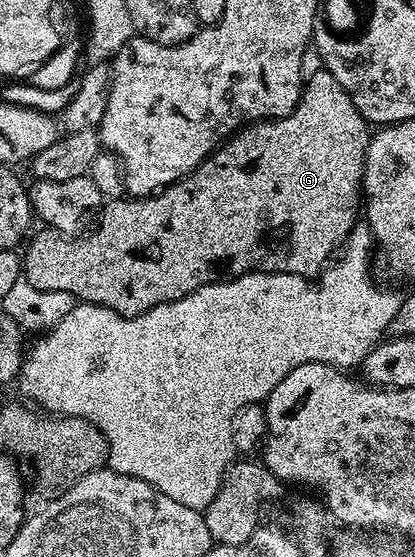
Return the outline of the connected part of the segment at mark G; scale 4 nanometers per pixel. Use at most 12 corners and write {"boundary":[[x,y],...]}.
{"boundary":[[306,77],[190,176],[21,252],[37,290],[139,316],[220,278],[318,277],[372,133]]}

